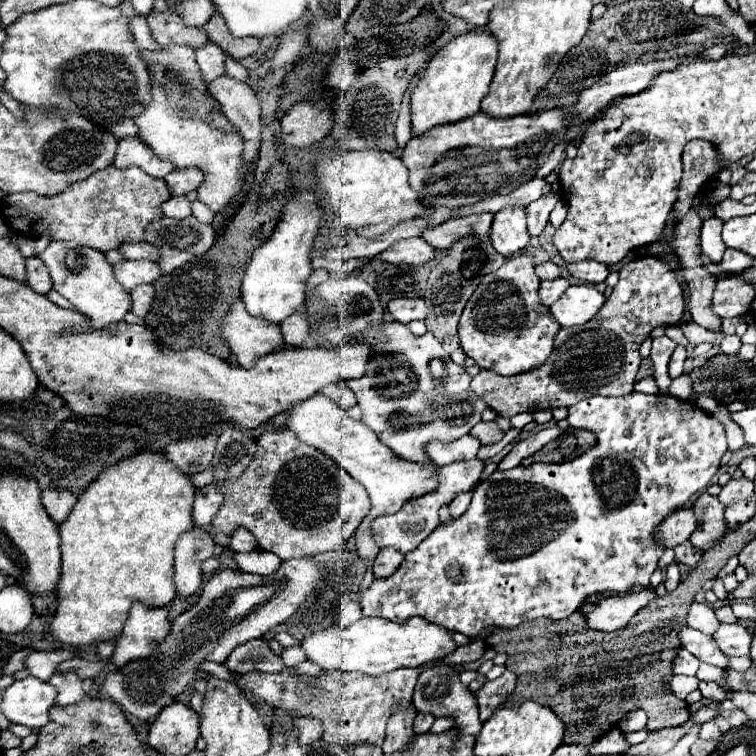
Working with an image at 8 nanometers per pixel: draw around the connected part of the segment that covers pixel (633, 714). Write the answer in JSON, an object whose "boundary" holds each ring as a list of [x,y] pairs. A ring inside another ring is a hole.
{"boundary":[[[630,711],[630,715],[624,717],[618,725],[622,731],[642,731],[646,727],[646,713],[644,711]]]}

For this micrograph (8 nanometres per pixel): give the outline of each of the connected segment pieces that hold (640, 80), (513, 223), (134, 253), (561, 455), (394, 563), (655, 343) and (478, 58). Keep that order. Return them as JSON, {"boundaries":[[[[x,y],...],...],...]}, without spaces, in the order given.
{"boundaries":[[[[670,57],[662,61],[650,61],[650,63],[634,63],[634,65],[624,65],[602,79],[598,79],[592,87],[580,91],[578,103],[570,115],[572,123],[578,121],[588,121],[592,119],[598,111],[602,111],[612,99],[624,97],[624,95],[634,95],[640,93],[652,77],[656,77],[660,71],[672,71],[680,63],[680,57]]],[[[526,205],[498,211],[494,215],[490,241],[494,249],[504,257],[512,257],[524,251],[530,245],[530,233],[526,229]]],[[[124,243],[120,247],[120,253],[126,259],[148,259],[148,261],[154,261],[154,263],[160,261],[160,253],[150,243]]],[[[566,429],[566,433],[546,447],[542,447],[538,453],[528,457],[522,465],[532,465],[532,463],[564,463],[572,461],[590,447],[594,447],[596,435],[592,431],[584,429]]],[[[386,547],[386,549],[380,549],[380,553],[376,555],[374,559],[374,577],[388,577],[392,575],[400,563],[404,561],[404,555],[400,555],[400,551],[396,551],[394,547]]],[[[666,335],[658,337],[658,339],[652,339],[650,359],[654,361],[654,379],[658,383],[660,393],[664,393],[664,395],[668,393],[668,387],[672,383],[672,379],[668,375],[668,361],[670,361],[674,349],[676,349],[676,343],[672,339],[668,339]]],[[[468,31],[444,45],[422,75],[418,87],[412,91],[412,133],[422,135],[434,125],[456,123],[480,111],[480,101],[488,93],[498,61],[496,37],[488,31]]]]}

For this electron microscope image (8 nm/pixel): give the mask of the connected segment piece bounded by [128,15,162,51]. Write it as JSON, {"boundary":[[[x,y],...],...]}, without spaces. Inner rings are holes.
{"boundary":[[[136,15],[130,19],[130,31],[134,35],[134,43],[138,45],[138,51],[160,51],[162,47],[152,39],[152,31],[148,27],[146,15]]]}

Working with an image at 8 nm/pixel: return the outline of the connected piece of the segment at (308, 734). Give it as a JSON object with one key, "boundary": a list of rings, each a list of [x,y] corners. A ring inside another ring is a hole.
{"boundary":[[[296,719],[294,729],[298,731],[298,737],[300,737],[298,741],[302,747],[306,747],[308,743],[314,743],[322,737],[320,721],[314,721],[314,719]]]}

